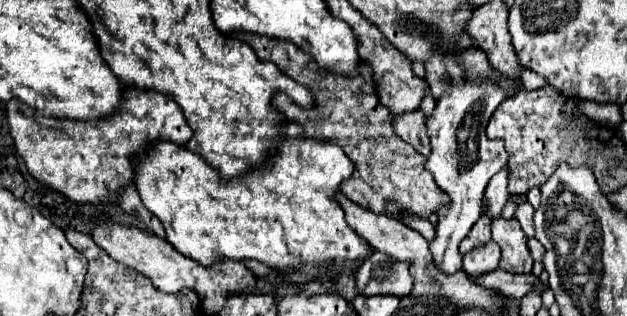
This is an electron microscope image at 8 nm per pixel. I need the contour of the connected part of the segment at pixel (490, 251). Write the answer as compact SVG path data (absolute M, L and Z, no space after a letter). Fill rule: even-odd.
M486 242L474 248L470 254L464 254L464 270L470 276L480 276L498 268L500 262L500 248L494 242Z

